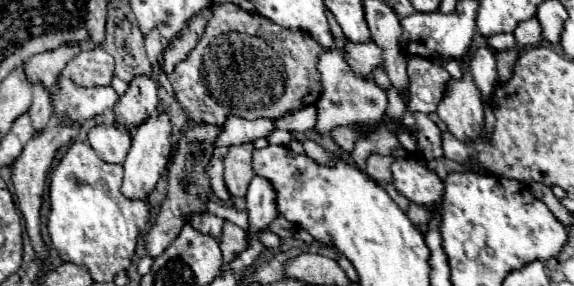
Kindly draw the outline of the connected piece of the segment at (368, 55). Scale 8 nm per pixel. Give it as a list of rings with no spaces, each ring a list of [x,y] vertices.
[[[348,42],[348,62],[352,64],[352,68],[356,72],[372,76],[372,68],[382,66],[380,48],[374,42],[372,44],[352,44],[352,42]]]

